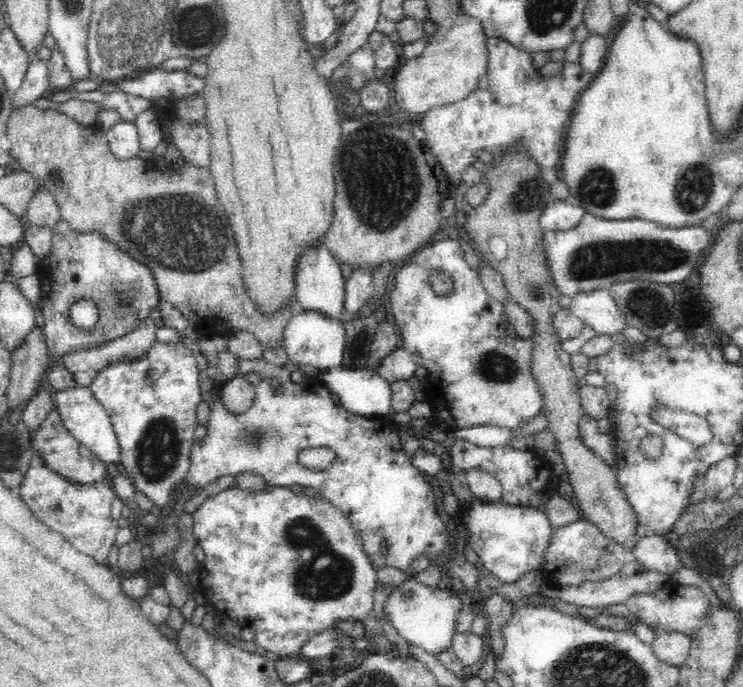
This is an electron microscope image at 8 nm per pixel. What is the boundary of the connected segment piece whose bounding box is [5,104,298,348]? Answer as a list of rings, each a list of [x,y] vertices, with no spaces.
[[[33,104],[24,105],[19,107],[13,107],[11,110],[8,127],[6,127],[6,134],[10,140],[10,153],[13,156],[16,167],[26,172],[29,172],[37,181],[41,184],[41,189],[46,189],[53,198],[56,199],[61,220],[66,221],[72,228],[77,229],[78,232],[88,233],[91,231],[97,231],[104,233],[109,240],[114,241],[114,244],[118,244],[126,252],[130,254],[130,257],[137,258],[137,260],[146,260],[146,264],[150,264],[150,268],[154,268],[154,278],[156,278],[158,284],[158,291],[161,294],[161,301],[170,303],[173,307],[182,312],[187,320],[211,318],[226,323],[226,327],[232,332],[244,331],[248,332],[261,343],[264,348],[274,348],[283,345],[283,333],[288,325],[291,316],[298,310],[296,303],[290,304],[288,309],[284,311],[278,311],[276,314],[272,314],[270,319],[266,319],[261,312],[256,311],[255,304],[247,295],[247,288],[244,287],[242,277],[242,262],[240,262],[240,256],[238,256],[238,246],[234,242],[234,232],[232,232],[232,226],[218,202],[218,196],[214,192],[214,180],[210,180],[209,169],[202,168],[201,165],[182,166],[182,170],[174,172],[172,176],[166,176],[158,170],[146,170],[146,162],[140,160],[140,158],[120,158],[113,155],[109,149],[109,142],[107,141],[107,134],[102,130],[101,123],[94,122],[90,126],[82,126],[77,122],[74,122],[69,116],[66,116],[63,112],[58,112],[57,109],[42,109],[36,108]]]

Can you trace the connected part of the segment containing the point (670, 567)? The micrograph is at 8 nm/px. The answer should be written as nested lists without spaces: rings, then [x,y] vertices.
[[[649,533],[640,538],[632,550],[633,560],[654,572],[672,574],[681,567],[676,548],[663,535]]]

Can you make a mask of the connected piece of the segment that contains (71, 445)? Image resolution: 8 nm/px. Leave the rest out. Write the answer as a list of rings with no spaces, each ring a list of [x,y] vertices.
[[[56,408],[39,422],[35,431],[31,434],[31,446],[33,450],[36,450],[39,458],[42,458],[43,466],[66,479],[67,482],[79,486],[92,486],[94,483],[108,481],[106,463],[77,441],[76,437],[63,424]]]

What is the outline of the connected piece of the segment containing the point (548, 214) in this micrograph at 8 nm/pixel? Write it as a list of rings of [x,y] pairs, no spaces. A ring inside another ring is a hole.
[[[556,198],[542,210],[539,221],[544,231],[564,231],[574,228],[583,219],[584,213],[583,207],[575,200]]]

